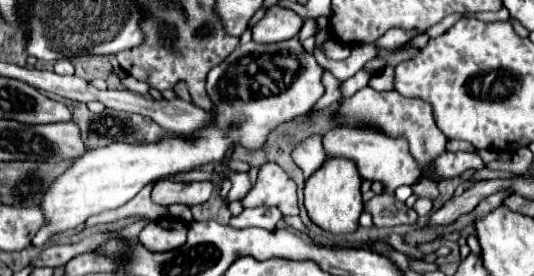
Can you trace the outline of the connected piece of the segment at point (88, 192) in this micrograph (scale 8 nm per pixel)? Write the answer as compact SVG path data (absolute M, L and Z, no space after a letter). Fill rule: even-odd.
M297 38L275 44L247 42L237 46L227 60L211 68L207 74L207 94L215 104L215 120L211 126L195 134L193 140L167 136L155 144L135 146L127 142L111 142L109 146L87 150L83 158L77 158L43 192L39 208L45 224L35 234L33 244L43 246L59 232L83 226L89 216L127 204L153 180L163 180L207 162L221 162L229 146L239 144L245 148L261 148L271 130L295 116L307 114L323 96L325 88L321 84L321 72L321 66L303 50Z

